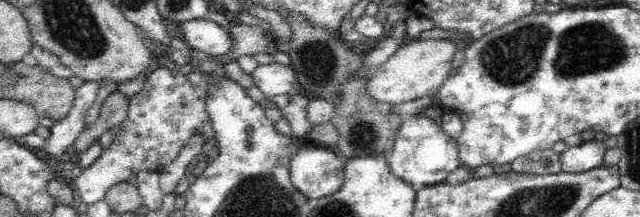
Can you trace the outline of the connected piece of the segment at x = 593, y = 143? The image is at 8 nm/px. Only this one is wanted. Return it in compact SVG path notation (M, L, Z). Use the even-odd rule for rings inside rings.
M596 139L583 141L577 146L568 146L561 154L562 171L569 174L579 174L601 167L605 146Z

